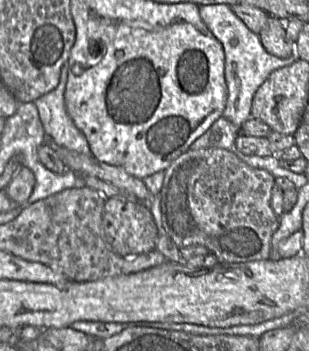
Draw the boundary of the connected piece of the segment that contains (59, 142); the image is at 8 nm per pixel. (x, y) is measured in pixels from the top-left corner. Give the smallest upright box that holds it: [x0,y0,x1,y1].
[35,63,90,155]

